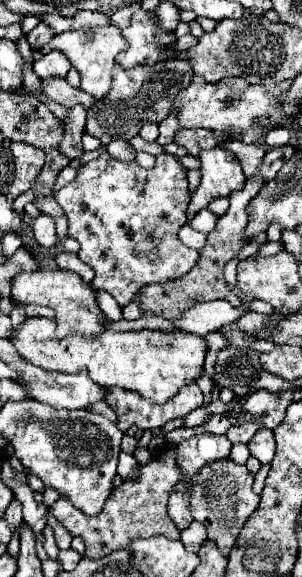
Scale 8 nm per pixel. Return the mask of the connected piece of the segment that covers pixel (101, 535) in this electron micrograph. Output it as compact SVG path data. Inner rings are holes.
M165 444L163 448L155 450L151 460L145 466L139 466L137 480L125 480L119 488L113 488L111 496L105 502L105 508L97 516L85 516L79 508L73 508L65 496L61 496L51 508L49 514L57 518L71 534L81 536L85 540L85 556L87 558L105 558L107 554L125 548L133 540L151 538L151 536L167 536L179 538L179 532L173 520L167 514L167 498L173 488L181 482L181 468L177 468L177 452L173 444Z

